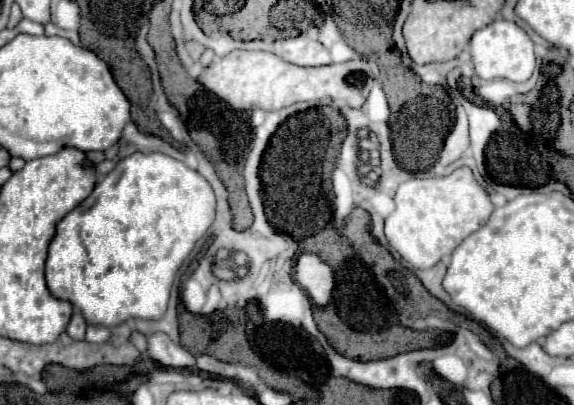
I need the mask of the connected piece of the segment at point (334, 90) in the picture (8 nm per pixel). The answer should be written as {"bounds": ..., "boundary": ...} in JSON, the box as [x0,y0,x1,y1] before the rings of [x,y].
{"bounds":[196,50,378,110],"boundary":[[[232,50],[224,58],[214,60],[204,72],[196,78],[206,90],[216,94],[222,102],[226,102],[234,110],[282,110],[296,102],[306,100],[344,100],[350,108],[360,108],[372,88],[372,82],[378,74],[378,68],[364,60],[354,58],[346,64],[332,64],[332,66],[318,66],[318,68],[302,68],[284,62],[276,54],[270,52],[246,52],[246,50]]]}

